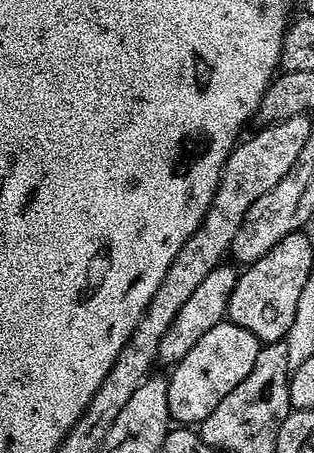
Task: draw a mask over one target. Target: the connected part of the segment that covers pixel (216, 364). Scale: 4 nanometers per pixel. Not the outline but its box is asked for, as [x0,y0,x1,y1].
[168,320,260,424]

